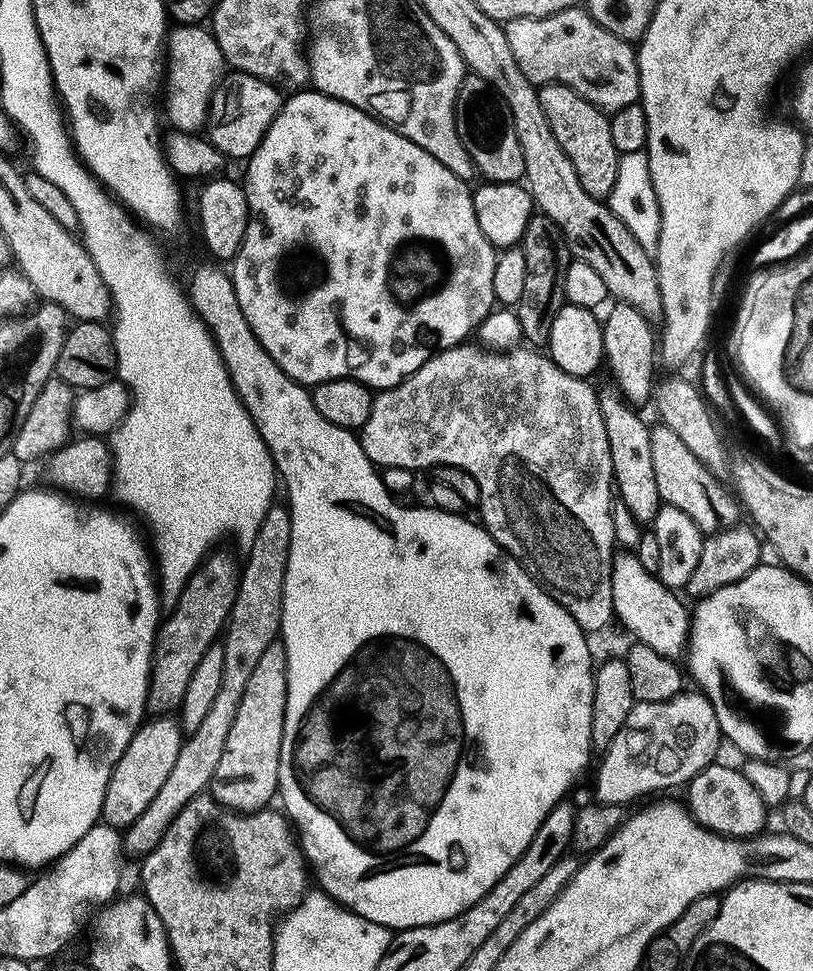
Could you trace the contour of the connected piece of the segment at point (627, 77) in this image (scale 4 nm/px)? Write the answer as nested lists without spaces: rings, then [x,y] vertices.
[[[583,7],[562,10],[546,18],[514,18],[503,25],[503,30],[519,69],[535,86],[565,84],[608,114],[639,101],[637,49],[598,26]]]

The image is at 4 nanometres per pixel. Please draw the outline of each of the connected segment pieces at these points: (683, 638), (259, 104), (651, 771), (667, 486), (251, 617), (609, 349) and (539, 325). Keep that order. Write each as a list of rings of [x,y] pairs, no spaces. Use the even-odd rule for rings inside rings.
[[[636,554],[617,555],[612,569],[612,610],[619,622],[640,644],[650,646],[663,657],[679,659],[686,650],[691,613],[688,606],[653,571],[648,571]]]
[[[229,71],[212,95],[208,107],[206,139],[229,161],[247,161],[254,150],[258,150],[262,138],[266,138],[266,130],[270,130],[284,104],[285,97],[280,96],[280,92],[281,89],[271,80],[254,78],[245,72]]]
[[[685,690],[666,702],[633,703],[630,714],[618,730],[614,742],[603,749],[600,769],[596,772],[596,796],[601,804],[631,805],[631,800],[644,796],[647,792],[660,792],[663,788],[676,788],[687,785],[703,768],[713,763],[722,741],[720,723],[714,706],[707,696],[699,691]]]
[[[663,426],[653,427],[650,446],[658,494],[665,505],[685,511],[704,534],[719,532],[721,528],[730,528],[737,523],[738,504],[730,495],[729,489],[714,474],[710,474],[710,470],[702,466],[702,462],[698,462],[698,458],[694,458],[694,454],[690,454],[686,446],[682,446],[682,438],[678,438],[674,430]]]
[[[273,503],[262,518],[262,526],[258,526],[258,534],[254,534],[254,542],[246,550],[245,556],[248,557],[242,560],[240,585],[222,633],[222,687],[210,705],[206,718],[202,718],[202,723],[198,725],[198,730],[190,733],[181,743],[174,767],[170,769],[166,782],[162,782],[162,790],[158,790],[150,806],[146,806],[146,810],[142,810],[142,814],[138,814],[136,821],[123,833],[122,848],[125,853],[152,852],[154,846],[162,842],[162,834],[166,834],[170,822],[174,822],[180,811],[211,785],[214,770],[218,770],[218,758],[222,758],[222,750],[226,747],[230,726],[234,726],[234,714],[238,714],[238,702],[242,702],[242,693],[246,691],[246,681],[254,671],[254,665],[262,659],[266,646],[277,643],[280,636],[291,537],[292,513],[283,503]]]
[[[619,302],[611,305],[613,308],[609,310],[608,317],[605,315],[602,320],[604,330],[604,360],[606,368],[612,371],[615,387],[621,396],[633,406],[641,406],[640,404],[649,403],[650,397],[654,392],[654,379],[652,375],[656,372],[656,336],[652,333],[653,325],[638,310],[634,310],[634,306],[622,304]]]
[[[542,214],[530,217],[518,246],[526,258],[526,283],[522,289],[522,298],[518,298],[514,305],[520,335],[529,345],[544,346],[550,338],[554,318],[558,318],[558,310],[566,302],[564,279],[574,257],[568,251],[568,243],[564,240],[562,230],[558,230],[556,223]]]

